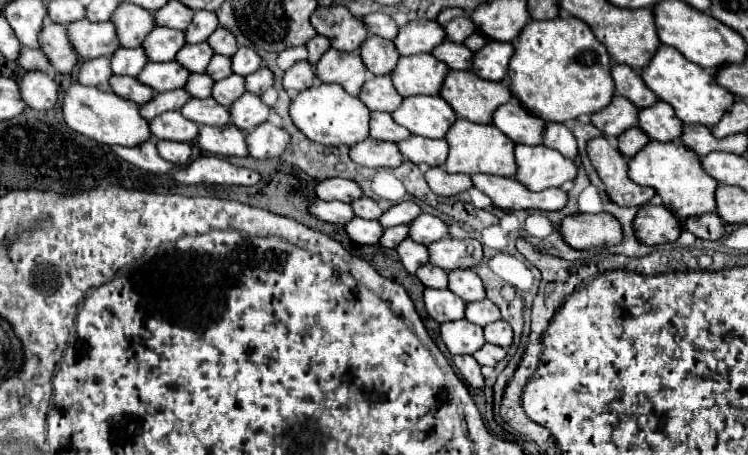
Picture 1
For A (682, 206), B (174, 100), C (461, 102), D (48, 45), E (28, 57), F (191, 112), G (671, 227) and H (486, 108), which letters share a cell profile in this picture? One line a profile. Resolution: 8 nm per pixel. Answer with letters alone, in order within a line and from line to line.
A
B
C H
D
E
F
G

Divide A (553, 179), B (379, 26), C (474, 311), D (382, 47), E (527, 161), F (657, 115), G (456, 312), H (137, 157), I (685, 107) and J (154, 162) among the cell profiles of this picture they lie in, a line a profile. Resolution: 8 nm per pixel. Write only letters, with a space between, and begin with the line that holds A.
A E
B
C
D
F
G
H J
I

